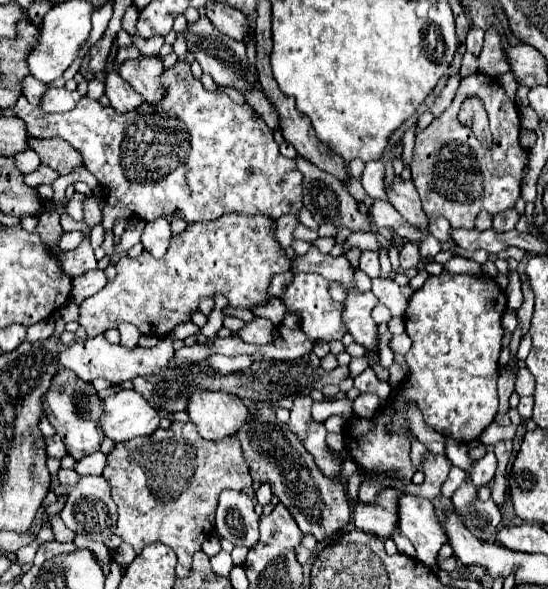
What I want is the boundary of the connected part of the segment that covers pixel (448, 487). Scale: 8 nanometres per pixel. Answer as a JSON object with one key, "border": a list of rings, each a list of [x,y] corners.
{"border":[[[451,467],[451,471],[449,471],[449,477],[447,477],[447,481],[445,481],[445,485],[443,485],[443,497],[451,497],[465,481],[467,481],[469,477],[467,477],[467,473],[463,471],[463,469],[459,469],[459,467]]]}

